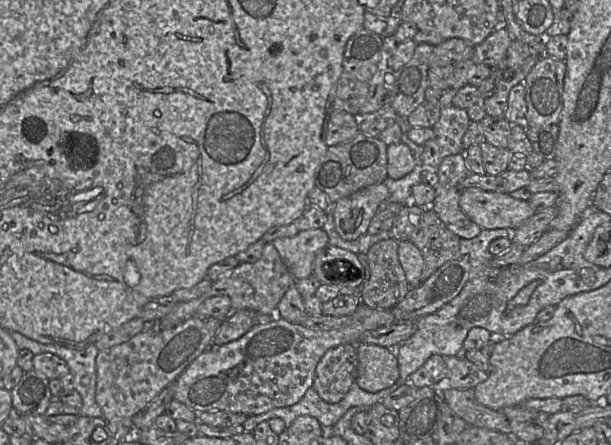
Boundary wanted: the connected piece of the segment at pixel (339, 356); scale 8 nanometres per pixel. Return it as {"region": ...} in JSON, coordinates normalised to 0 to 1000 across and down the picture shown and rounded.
{"region":[[[558,773],[537,784],[519,818],[511,872],[527,899],[556,903],[584,852],[583,773]]]}

